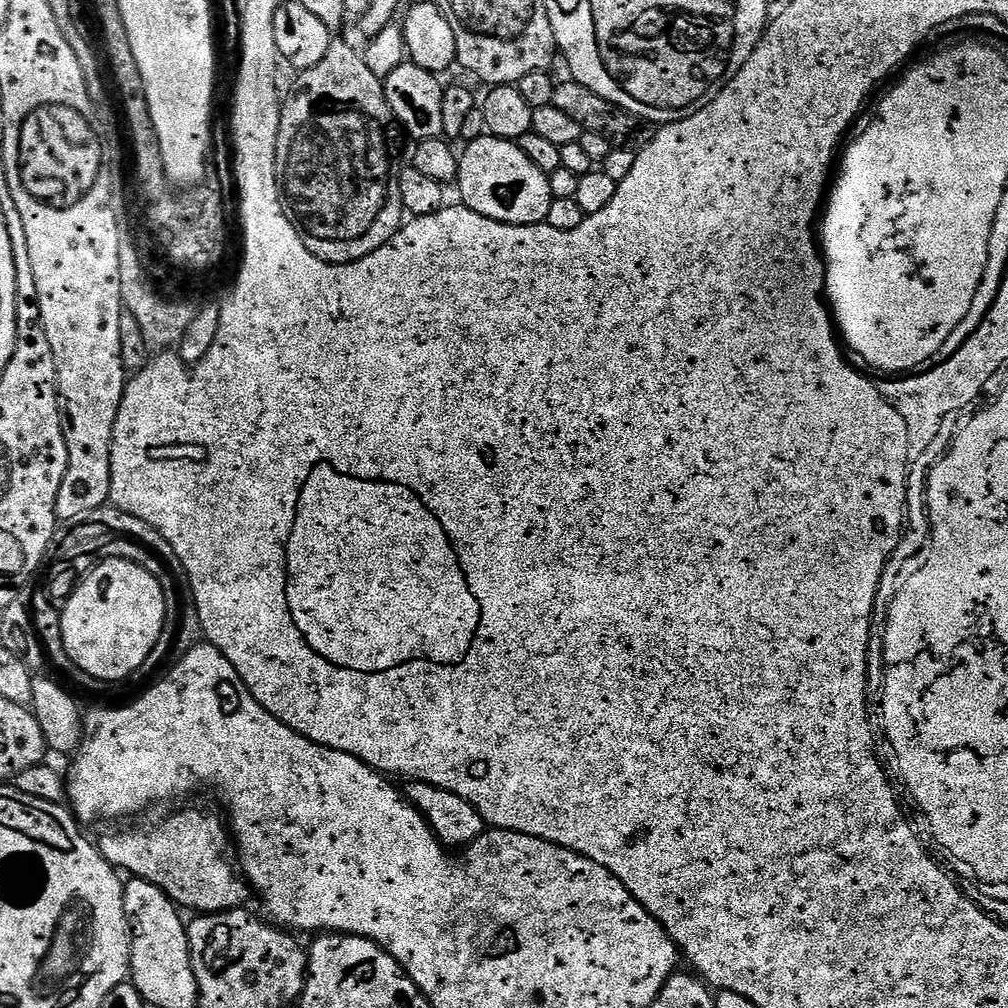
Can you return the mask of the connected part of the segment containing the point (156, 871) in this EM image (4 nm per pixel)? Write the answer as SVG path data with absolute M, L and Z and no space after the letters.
M188 808L161 824L152 824L149 828L124 828L120 833L112 832L98 840L98 847L112 867L129 877L138 880L149 880L158 886L172 899L172 903L181 909L193 908L196 914L213 912L230 912L240 910L250 897L250 885L238 871L237 865L228 857L230 848L230 832L225 821L214 813L199 812L196 808Z

